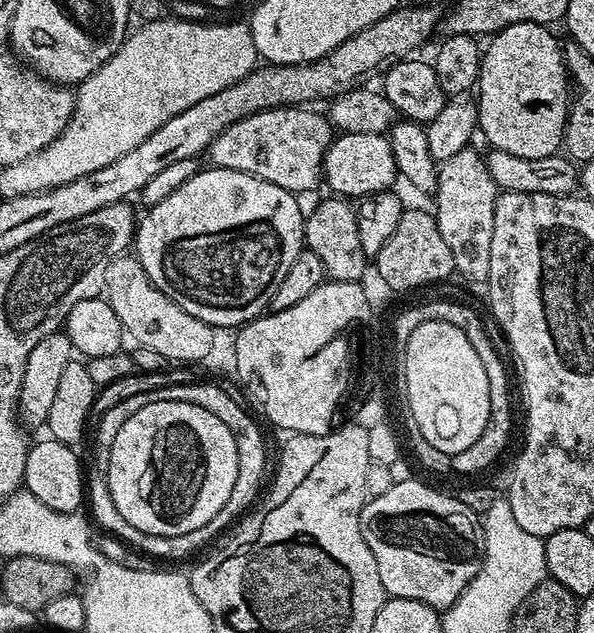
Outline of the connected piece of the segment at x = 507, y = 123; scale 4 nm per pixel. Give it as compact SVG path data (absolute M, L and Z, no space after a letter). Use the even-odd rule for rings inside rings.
M516 23L515 25L507 25L488 40L489 47L487 43L481 56L481 75L477 78L475 102L477 104L479 131L480 134L485 134L486 141L490 143L488 145L490 148L506 151L515 157L547 157L548 155L558 154L565 137L565 122L567 121L571 98L571 80L568 71L565 69L565 52L562 44L560 42L557 44L556 37L549 31L552 30L540 23Z

